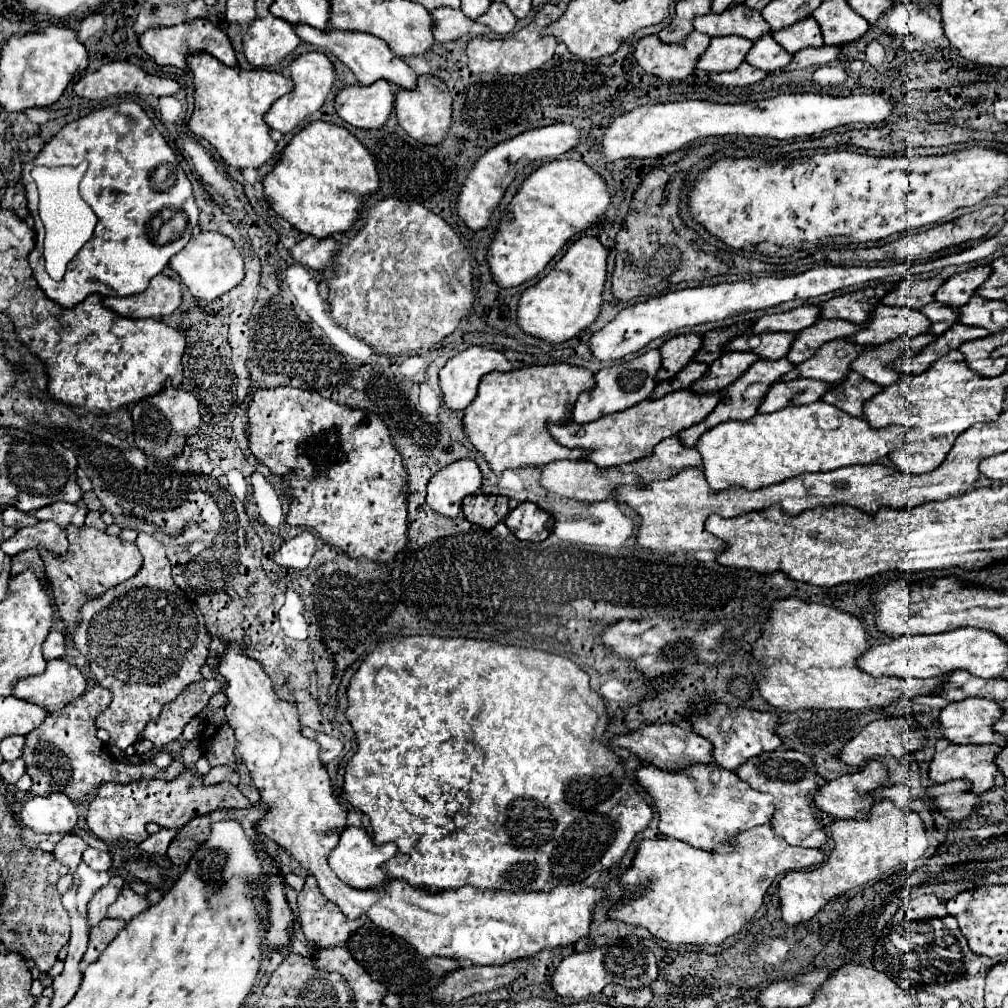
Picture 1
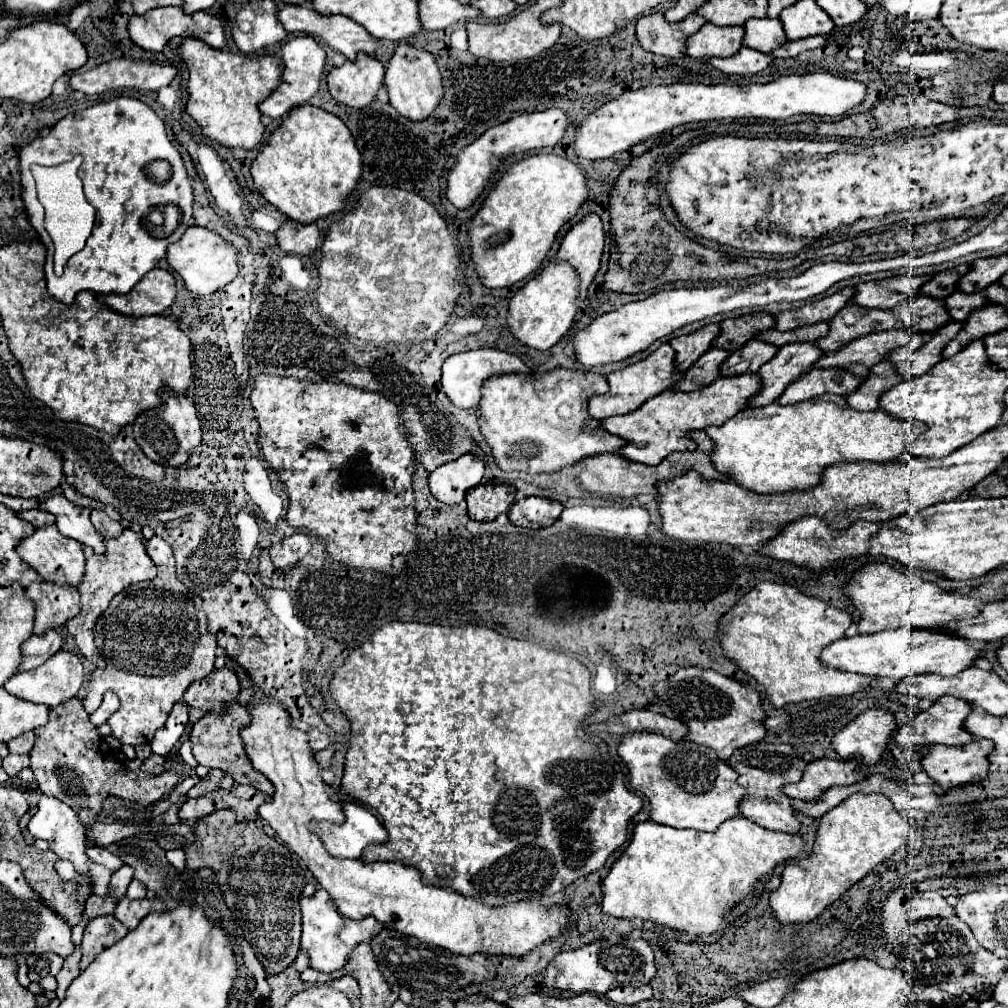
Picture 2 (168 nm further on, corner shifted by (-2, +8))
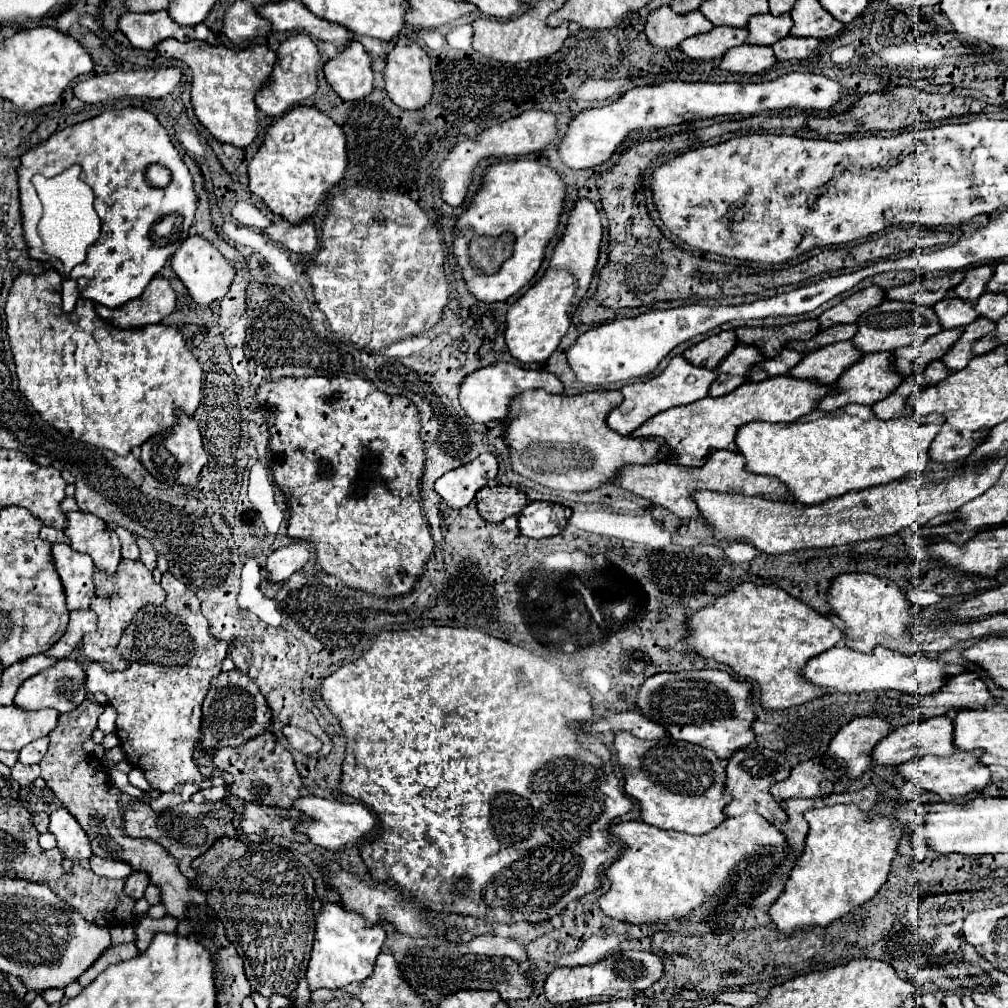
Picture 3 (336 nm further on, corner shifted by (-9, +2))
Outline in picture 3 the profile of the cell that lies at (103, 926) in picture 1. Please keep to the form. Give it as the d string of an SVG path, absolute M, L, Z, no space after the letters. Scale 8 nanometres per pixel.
M122 944L122 946L110 946L80 978L78 978L78 984L80 986L88 986L106 966L110 964L118 964L118 962L124 962L124 960L130 960L138 954L138 948L134 944Z

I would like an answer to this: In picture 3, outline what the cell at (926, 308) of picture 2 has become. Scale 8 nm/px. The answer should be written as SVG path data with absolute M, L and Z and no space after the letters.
M944 298L938 304L934 304L934 310L944 328L966 326L980 318L980 314L974 310L974 304L962 302L960 298Z

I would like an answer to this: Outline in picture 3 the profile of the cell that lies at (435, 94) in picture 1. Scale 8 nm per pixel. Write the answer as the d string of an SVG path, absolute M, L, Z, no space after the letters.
M398 36L396 46L386 56L386 68L384 68L384 90L390 96L390 100L404 110L418 110L430 102L432 86L434 82L426 52L408 36Z

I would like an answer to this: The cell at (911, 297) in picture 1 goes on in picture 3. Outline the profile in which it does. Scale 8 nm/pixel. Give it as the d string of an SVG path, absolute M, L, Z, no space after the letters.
M980 266L980 268L972 268L966 272L966 278L962 284L958 284L952 294L956 294L958 298L966 300L966 302L976 302L984 290L986 290L986 284L990 282L994 274L994 266Z

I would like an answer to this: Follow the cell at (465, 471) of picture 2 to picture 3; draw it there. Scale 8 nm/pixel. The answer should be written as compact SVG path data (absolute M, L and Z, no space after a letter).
M480 454L470 464L464 464L452 472L440 476L434 484L442 500L452 508L468 506L476 492L488 486L498 474L498 460L494 454Z

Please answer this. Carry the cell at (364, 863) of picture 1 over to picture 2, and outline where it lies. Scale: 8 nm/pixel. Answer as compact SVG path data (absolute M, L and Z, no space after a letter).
M343 804L345 822L341 826L319 822L313 832L325 842L325 848L335 858L359 860L363 850L371 844L385 844L387 832L381 822L359 804Z

